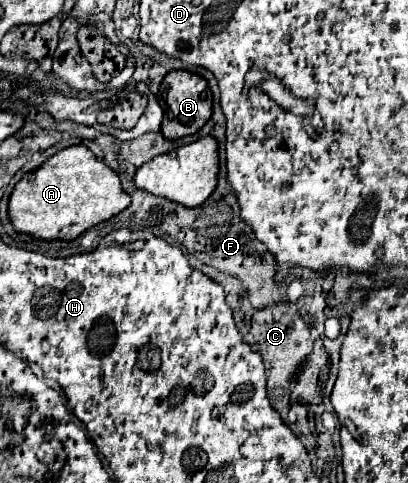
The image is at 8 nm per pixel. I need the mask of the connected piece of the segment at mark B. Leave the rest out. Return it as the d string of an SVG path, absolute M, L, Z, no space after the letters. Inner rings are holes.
M171 70L161 82L161 88L157 92L157 100L165 112L163 122L161 122L161 134L167 140L191 136L211 118L213 96L207 86L207 80L203 80L201 76L191 74L187 70Z

